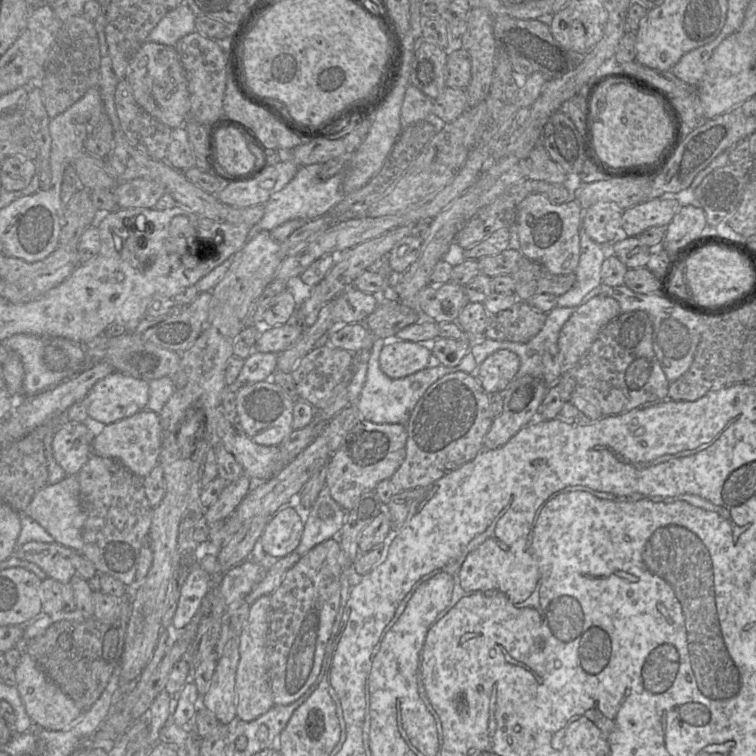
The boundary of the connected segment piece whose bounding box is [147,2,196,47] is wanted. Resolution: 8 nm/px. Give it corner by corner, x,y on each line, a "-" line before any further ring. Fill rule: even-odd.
186,2
169,9
147,37
148,42
175,46
177,41
195,30
196,16

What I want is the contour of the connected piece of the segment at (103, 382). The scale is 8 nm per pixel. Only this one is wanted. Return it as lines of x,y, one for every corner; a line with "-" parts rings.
114,371
99,380
82,400
87,406
89,422
108,425
146,409
149,399
149,382

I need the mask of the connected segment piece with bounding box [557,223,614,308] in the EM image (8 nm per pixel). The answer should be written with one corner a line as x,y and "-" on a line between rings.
582,223
579,235
580,257
575,270
576,281
569,291
558,297
557,307
577,308
584,296
602,283
602,264
609,255
614,255
611,247
594,242
582,228

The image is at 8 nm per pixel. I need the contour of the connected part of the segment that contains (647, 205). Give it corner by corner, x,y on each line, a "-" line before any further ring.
674,198
647,199
622,211
621,227
628,237
639,236
650,227
666,227
679,208

